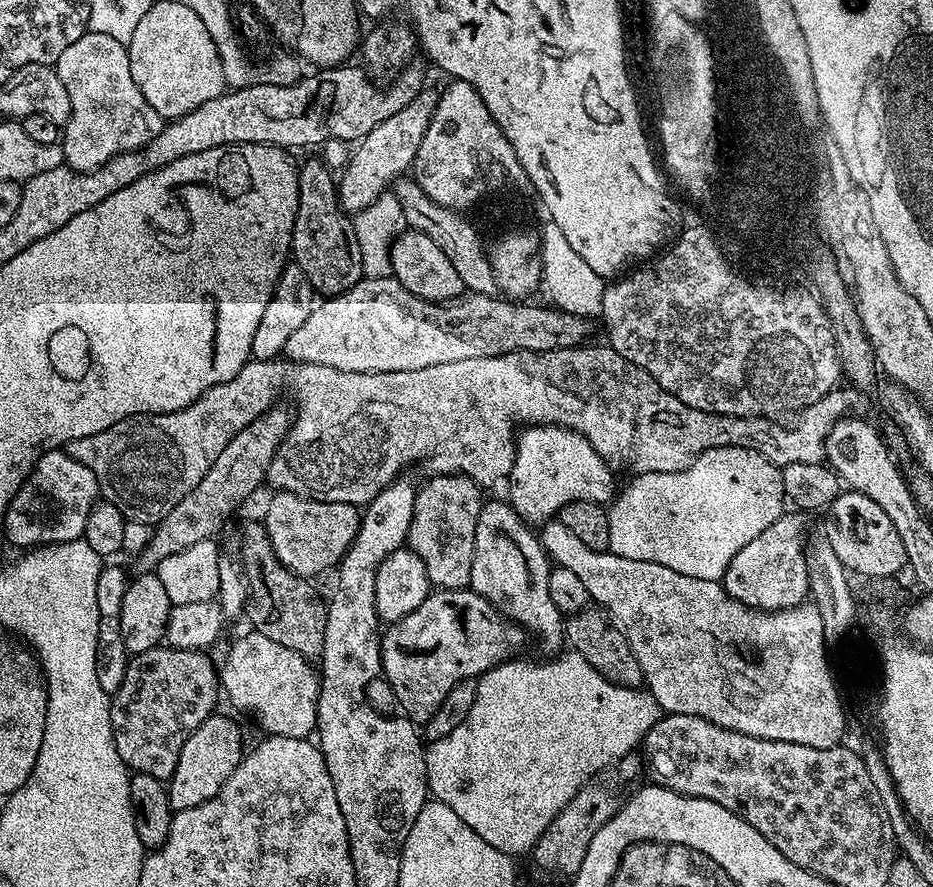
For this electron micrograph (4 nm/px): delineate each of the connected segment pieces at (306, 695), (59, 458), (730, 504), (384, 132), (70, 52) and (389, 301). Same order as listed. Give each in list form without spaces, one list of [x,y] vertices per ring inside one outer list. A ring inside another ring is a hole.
[[[248,630],[245,636],[240,636],[228,648],[228,654],[218,668],[220,686],[223,695],[240,712],[249,712],[263,730],[270,736],[282,738],[308,738],[316,731],[316,707],[320,693],[320,678],[315,667],[310,665],[309,657],[287,649],[279,642],[266,638],[266,634]]]
[[[57,450],[42,454],[42,458],[34,466],[32,473],[22,482],[18,494],[10,502],[6,510],[6,518],[2,522],[4,536],[19,550],[31,550],[45,544],[65,544],[71,540],[79,540],[86,530],[86,518],[90,518],[90,510],[100,496],[98,478],[82,462],[70,458],[66,450]]]
[[[711,448],[682,470],[651,472],[632,476],[629,481],[607,505],[610,522],[608,551],[622,558],[634,558],[638,562],[658,562],[658,566],[670,566],[670,570],[678,570],[678,574],[686,574],[690,578],[723,581],[730,558],[734,558],[742,546],[758,538],[766,526],[773,524],[786,512],[781,469],[752,448]]]
[[[432,86],[425,87],[409,102],[402,106],[398,114],[386,118],[386,122],[378,122],[370,134],[366,134],[355,145],[352,157],[344,168],[344,173],[338,176],[338,191],[340,194],[340,205],[349,214],[360,211],[364,205],[371,200],[377,200],[379,196],[385,195],[384,188],[393,183],[397,178],[403,177],[409,171],[418,154],[418,146],[422,146],[422,134],[426,134],[426,126],[430,126],[430,118],[436,109],[436,103],[440,100],[440,92],[432,89]]]
[[[87,31],[78,42],[62,50],[54,65],[66,94],[70,94],[70,118],[62,125],[64,164],[76,172],[92,172],[118,154],[136,152],[165,126],[160,116],[142,98],[134,74],[130,74],[128,45],[107,34]]]
[[[391,275],[374,276],[359,280],[349,292],[342,295],[331,296],[319,301],[312,308],[310,317],[306,318],[306,322],[302,324],[301,329],[294,330],[293,335],[286,342],[283,355],[298,364],[310,364],[320,366],[330,366],[334,370],[343,370],[350,372],[397,372],[398,370],[426,370],[426,366],[442,366],[442,362],[462,362],[462,358],[490,358],[498,354],[510,354],[511,352],[549,352],[555,348],[578,348],[585,343],[584,340],[588,336],[589,321],[583,316],[575,316],[574,314],[566,314],[551,306],[543,306],[539,308],[533,302],[513,302],[508,298],[497,298],[496,296],[478,296],[475,294],[465,294],[451,302],[433,302],[431,300],[423,300],[414,294],[410,294],[410,290],[406,290]]]

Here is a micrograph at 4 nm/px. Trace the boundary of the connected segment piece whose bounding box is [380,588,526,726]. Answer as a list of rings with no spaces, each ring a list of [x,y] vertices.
[[[445,588],[443,590],[433,590],[428,593],[426,602],[422,602],[422,606],[418,606],[418,610],[414,610],[410,614],[406,614],[406,618],[389,623],[383,629],[380,638],[380,671],[383,679],[388,679],[388,684],[392,687],[392,692],[396,695],[396,700],[400,703],[399,711],[403,713],[407,719],[411,720],[417,726],[423,726],[434,714],[434,710],[438,710],[438,706],[442,706],[442,702],[446,698],[446,694],[450,694],[450,690],[454,690],[454,686],[458,686],[458,682],[463,680],[476,680],[483,672],[489,672],[494,666],[503,664],[509,657],[516,658],[521,655],[520,647],[526,641],[526,633],[518,624],[509,622],[505,616],[501,614],[493,604],[486,598],[482,598],[468,588]]]

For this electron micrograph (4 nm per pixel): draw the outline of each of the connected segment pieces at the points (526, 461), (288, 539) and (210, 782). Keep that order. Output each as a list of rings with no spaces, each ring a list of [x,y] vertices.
[[[554,424],[525,427],[516,441],[516,461],[506,478],[506,499],[529,525],[540,526],[553,519],[570,502],[607,505],[613,499],[613,469],[582,434]]]
[[[277,491],[275,495],[264,512],[262,523],[278,562],[295,576],[305,578],[313,578],[327,568],[335,569],[356,540],[361,509],[346,502],[311,500],[292,492]]]
[[[220,715],[208,716],[206,722],[186,738],[186,746],[182,746],[182,754],[178,754],[178,766],[166,782],[168,804],[173,813],[190,810],[190,806],[198,806],[214,798],[246,755],[244,736],[239,726],[230,717]]]

